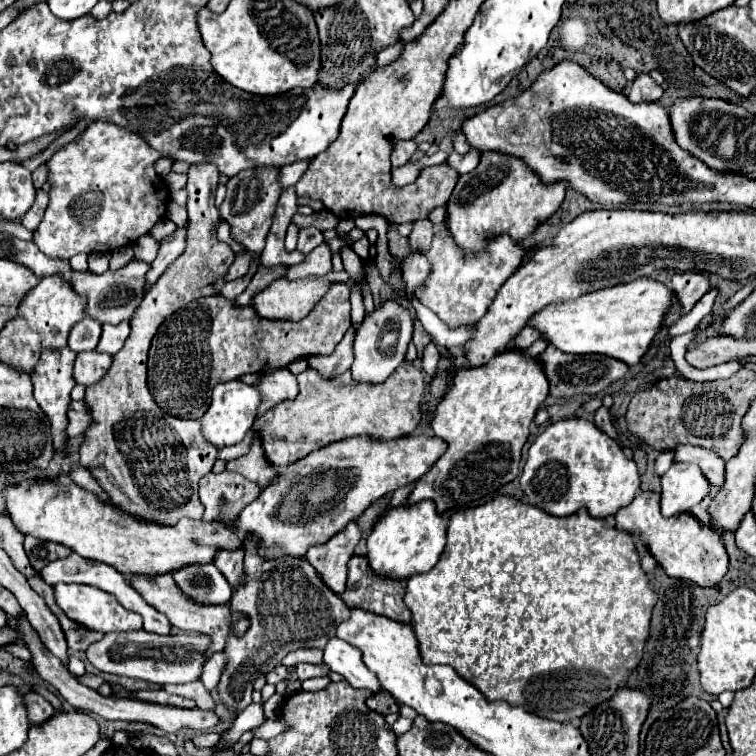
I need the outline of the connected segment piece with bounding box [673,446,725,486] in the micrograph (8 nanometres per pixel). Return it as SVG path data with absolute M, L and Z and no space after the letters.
M677 446L673 450L673 462L693 462L701 468L703 476L711 486L723 486L723 472L725 472L725 462L715 456L711 450L703 450L699 446Z

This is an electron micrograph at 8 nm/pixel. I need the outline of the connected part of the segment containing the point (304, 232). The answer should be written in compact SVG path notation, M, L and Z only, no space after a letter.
M307 226L299 230L299 242L297 242L297 250L307 256L313 248L317 248L323 242L323 232L317 230L315 226Z

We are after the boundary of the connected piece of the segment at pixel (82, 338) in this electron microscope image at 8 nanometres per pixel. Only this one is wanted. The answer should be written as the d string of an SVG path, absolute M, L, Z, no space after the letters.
M85 316L83 320L79 320L75 324L75 328L71 328L69 348L75 350L75 352L93 350L99 342L99 336L101 336L101 322L93 320L91 316Z

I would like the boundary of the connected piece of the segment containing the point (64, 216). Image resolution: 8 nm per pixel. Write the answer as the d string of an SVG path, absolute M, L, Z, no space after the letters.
M91 122L73 142L69 142L69 144L63 146L61 150L57 150L57 152L45 162L45 166L47 166L47 170L49 170L47 180L49 180L49 184L53 184L53 186L51 186L51 190L49 190L49 206L47 206L47 210L45 210L45 218L43 218L43 222L39 224L39 228L33 232L33 234L35 234L35 240L33 240L33 242L37 244L37 248L39 248L45 256L69 260L71 256L75 256L75 254L79 254L79 252L85 252L85 254L91 254L91 252L113 252L113 250L117 250L117 248L123 248L123 246L133 244L139 236L149 234L149 230L165 216L165 208L167 208L167 202L169 202L169 190L167 190L163 178L155 172L155 162L157 162L159 158L163 158L163 156L161 156L155 148L151 148L141 136L137 136L137 134L133 134L133 132L127 132L125 128L119 128L119 126L111 124L111 122Z

